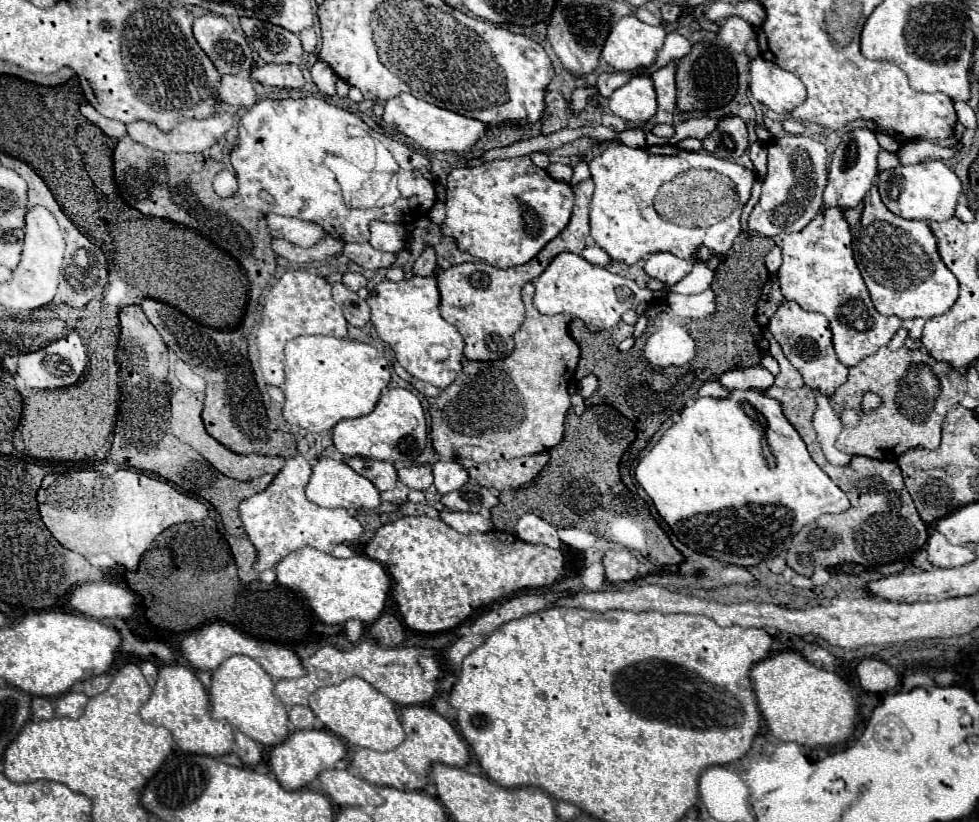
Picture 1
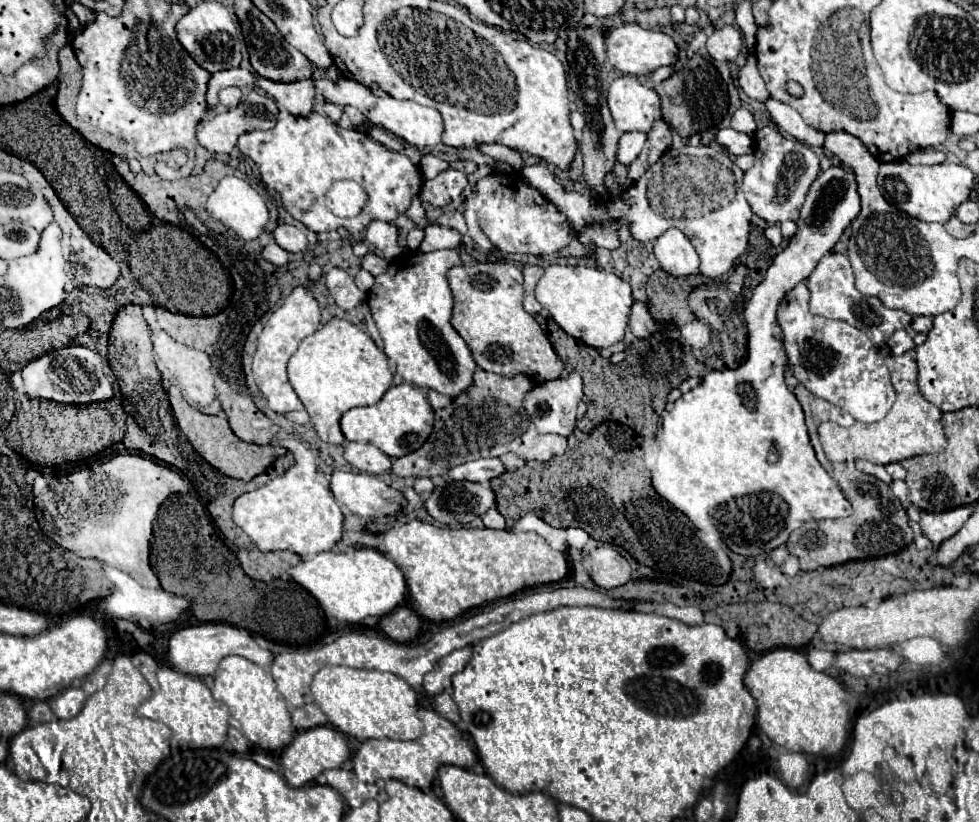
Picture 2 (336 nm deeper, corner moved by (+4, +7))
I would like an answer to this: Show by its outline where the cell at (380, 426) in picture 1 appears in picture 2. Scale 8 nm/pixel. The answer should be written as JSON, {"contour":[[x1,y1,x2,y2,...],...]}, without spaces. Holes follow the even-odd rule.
{"contour":[[413,384,391,386,381,402,363,408,351,408,341,418,341,430,351,442,365,442,381,448,387,456,405,456,425,444,433,430,433,408,421,388]]}

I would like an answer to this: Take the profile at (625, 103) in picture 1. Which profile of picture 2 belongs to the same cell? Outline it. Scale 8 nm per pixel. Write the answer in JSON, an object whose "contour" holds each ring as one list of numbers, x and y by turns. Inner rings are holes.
{"contour":[[629,74,617,78,609,86,607,104,619,132,647,134,655,120,661,118,661,102,657,92]]}

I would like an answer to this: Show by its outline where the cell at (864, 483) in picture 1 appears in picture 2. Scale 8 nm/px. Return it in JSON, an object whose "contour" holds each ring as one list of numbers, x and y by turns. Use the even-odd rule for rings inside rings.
{"contour":[[797,386,793,392,803,406,807,428,809,428,809,438,817,452,817,460,827,470,827,474,839,484,843,496,851,502,851,506,855,510,855,514,851,518,837,522,837,526,833,526,833,528,827,522,807,522,799,530,791,532,791,536,787,540,787,550,791,556,795,556,799,560,801,570,817,570,819,566,827,568,827,566,837,566,837,564,845,564,851,560,863,560,863,558,879,558,879,556,895,554,895,552,903,550,905,546,909,546,913,542,913,530,907,524,907,512,903,510,901,502,891,492,891,488,885,482,877,480,875,476,859,472,853,464,829,462,827,456,823,454,819,436,817,436,817,428,821,422,829,420,831,404,815,394,809,394,809,390,805,390,803,386]]}

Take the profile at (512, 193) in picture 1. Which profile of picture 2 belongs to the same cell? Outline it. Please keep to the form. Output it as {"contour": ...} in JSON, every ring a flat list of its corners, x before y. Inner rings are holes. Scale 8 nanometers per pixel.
{"contour":[[519,172,513,174,489,174,479,180,477,190,467,198,465,206,473,208,479,216,481,228,491,242,503,254,531,254,549,256,559,252,571,242,565,214,551,202,547,202,537,190,527,186]]}

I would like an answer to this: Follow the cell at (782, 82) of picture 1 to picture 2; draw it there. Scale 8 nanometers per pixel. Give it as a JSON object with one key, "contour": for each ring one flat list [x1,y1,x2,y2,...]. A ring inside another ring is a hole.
{"contour":[[769,98,765,102,767,106,767,112,771,116,771,120,781,128,785,130,787,134,791,134,793,138,809,144,809,146,823,146,823,140,825,140,825,134,823,132,817,132,815,128,809,128,803,118,787,104,781,104,779,100,775,98]]}

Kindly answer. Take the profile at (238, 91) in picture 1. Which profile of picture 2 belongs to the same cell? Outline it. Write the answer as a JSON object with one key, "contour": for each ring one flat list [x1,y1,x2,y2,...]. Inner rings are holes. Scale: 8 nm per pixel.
{"contour":[[225,88,219,92,219,102,227,108,235,108,241,100,241,90,239,88]]}

